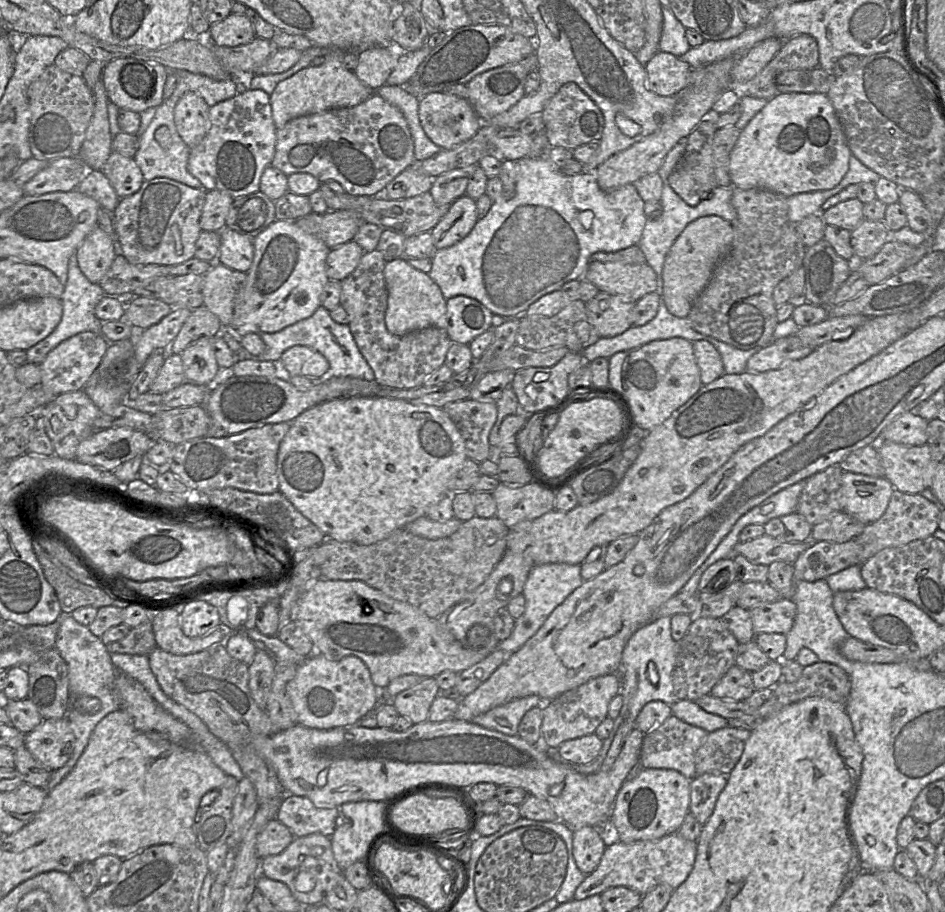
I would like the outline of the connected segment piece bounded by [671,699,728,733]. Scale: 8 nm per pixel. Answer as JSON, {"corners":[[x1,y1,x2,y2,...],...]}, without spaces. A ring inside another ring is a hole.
{"corners":[[684,699,671,705,672,714,680,720,702,728,708,733,728,726,728,720,704,711,695,702]]}

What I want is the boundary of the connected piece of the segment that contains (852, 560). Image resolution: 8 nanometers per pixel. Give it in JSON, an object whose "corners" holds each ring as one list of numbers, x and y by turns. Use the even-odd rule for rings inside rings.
{"corners":[[854,539,844,543,820,541,801,553,793,566,794,582,826,579,852,565,862,565,862,546]]}

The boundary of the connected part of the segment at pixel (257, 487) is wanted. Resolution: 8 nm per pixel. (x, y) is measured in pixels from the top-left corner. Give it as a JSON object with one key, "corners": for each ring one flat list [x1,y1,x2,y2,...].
{"corners":[[291,423,267,424,226,437,199,437,172,445,167,467,189,489,209,492,214,489,236,488,256,494,279,491,277,457,281,441]]}

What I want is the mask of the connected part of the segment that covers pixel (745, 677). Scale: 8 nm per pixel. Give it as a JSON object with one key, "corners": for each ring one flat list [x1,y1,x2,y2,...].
{"corners":[[735,664,714,685,710,695,724,700,744,701,754,691,751,672]]}

